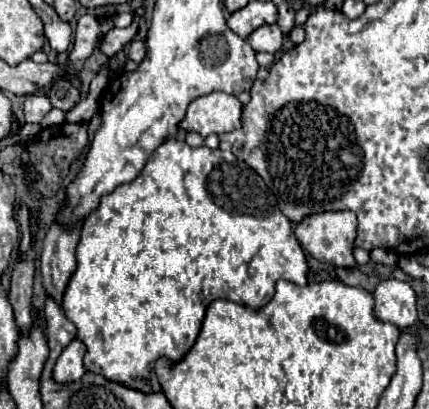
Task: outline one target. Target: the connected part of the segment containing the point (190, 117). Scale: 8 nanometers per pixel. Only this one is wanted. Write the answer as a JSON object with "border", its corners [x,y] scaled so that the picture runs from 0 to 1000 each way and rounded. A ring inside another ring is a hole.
{"border":[[[499,222],[443,252],[420,311],[434,320],[457,320],[476,335],[490,325],[531,325],[564,306],[564,262],[569,257],[550,232]]]}

